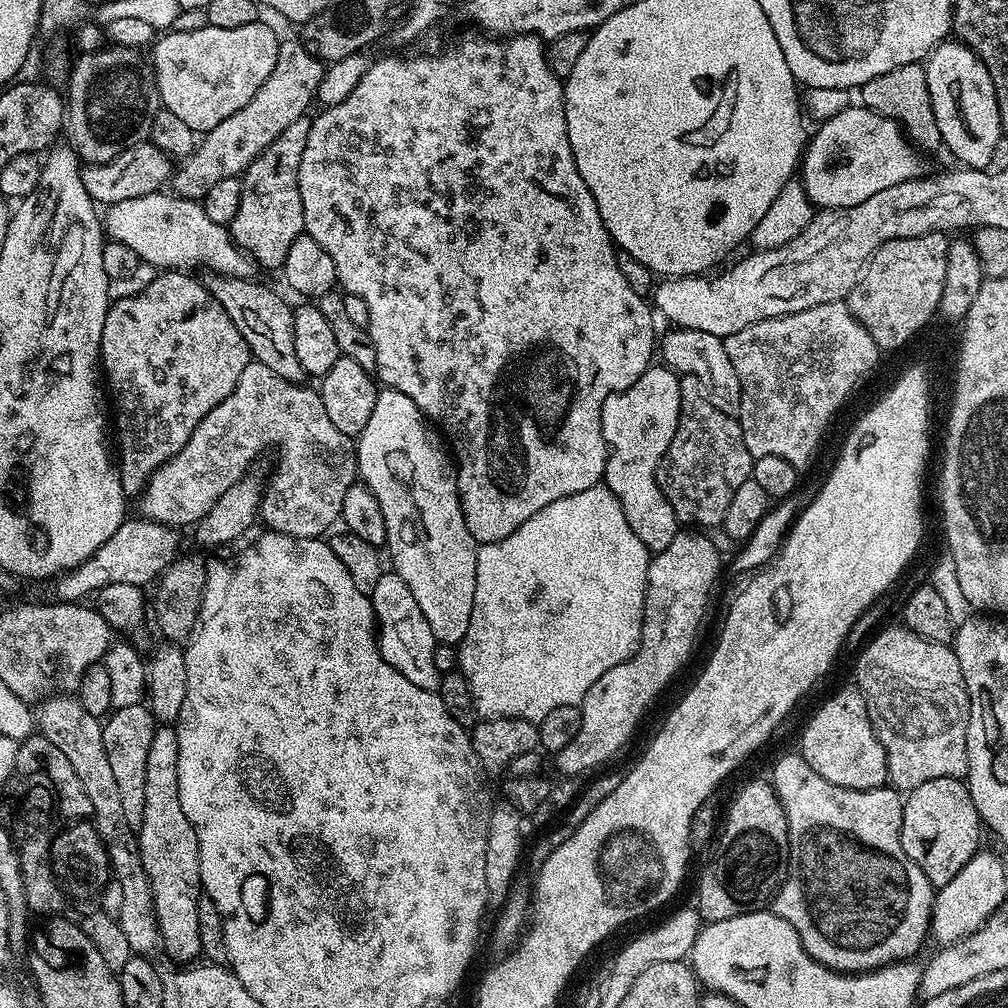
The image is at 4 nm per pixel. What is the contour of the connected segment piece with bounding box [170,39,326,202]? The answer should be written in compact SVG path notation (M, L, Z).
M285 39L278 50L278 62L274 62L274 70L270 70L270 78L266 78L266 82L258 86L258 94L254 94L254 98L250 98L250 102L246 102L246 106L242 106L238 114L230 114L226 122L218 122L214 130L203 133L193 151L173 171L170 184L171 187L176 187L173 188L175 195L182 196L185 200L200 202L203 201L206 190L211 190L221 178L240 176L245 172L250 162L254 162L254 158L258 158L258 154L262 154L262 150L266 150L266 146L270 146L270 142L274 142L274 138L278 138L278 134L282 134L282 130L286 130L286 126L290 126L294 118L305 115L309 111L308 107L316 100L316 91L324 77L325 67L325 61L310 54L310 50L306 50L306 46L299 39Z

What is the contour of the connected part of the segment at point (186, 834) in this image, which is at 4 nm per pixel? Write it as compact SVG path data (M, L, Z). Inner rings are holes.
M157 727L154 739L150 742L150 751L146 758L146 808L142 810L142 826L138 830L138 843L142 866L152 891L152 908L156 911L156 925L160 931L163 951L168 951L172 960L192 962L200 956L198 938L198 902L202 895L200 886L200 855L198 838L194 826L186 822L182 814L182 802L178 802L178 734L175 727Z

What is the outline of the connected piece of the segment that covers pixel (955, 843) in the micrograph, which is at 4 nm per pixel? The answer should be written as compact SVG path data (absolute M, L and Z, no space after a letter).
M934 778L934 782L922 782L922 786L907 793L900 835L902 850L924 871L933 889L946 886L976 856L981 847L980 832L982 821L964 780Z

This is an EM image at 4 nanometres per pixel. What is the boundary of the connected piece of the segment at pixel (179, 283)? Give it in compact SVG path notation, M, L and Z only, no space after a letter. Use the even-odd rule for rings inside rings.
M184 270L161 271L140 293L134 294L132 297L124 297L121 300L113 299L108 305L106 322L102 326L100 359L102 361L102 372L106 377L106 388L110 393L110 404L111 407L112 404L116 407L114 432L115 435L116 432L120 435L118 471L120 473L120 481L122 482L122 490L124 491L125 497L128 498L139 497L140 493L143 492L148 484L148 479L167 460L173 460L178 454L178 450L182 450L182 446L186 446L186 442L190 442L190 434L194 434L198 422L202 422L206 418L206 414L210 414L210 410L214 410L214 406L218 406L218 402L230 398L234 386L238 386L238 378L242 378L242 370L246 370L246 366L250 362L250 353L246 338L242 338L242 334L238 334L238 326L234 326L234 322L230 322L230 314L226 314L226 310L222 310L222 306L214 298L214 294L210 294L207 283L203 279L195 280L192 276L195 275L189 274Z

